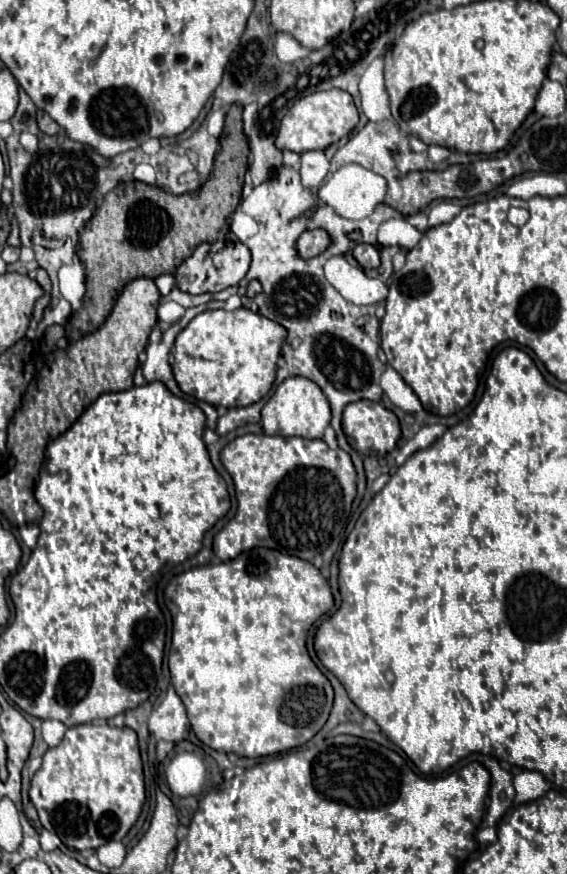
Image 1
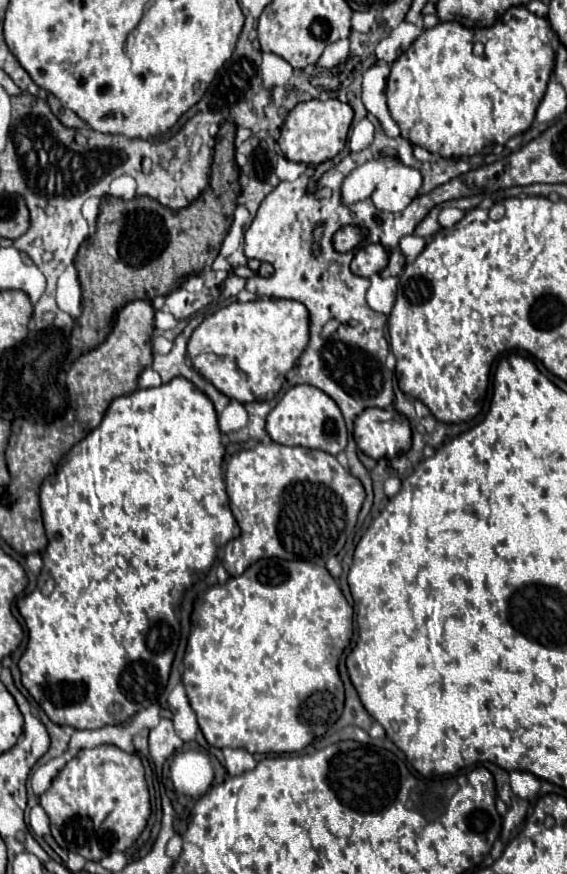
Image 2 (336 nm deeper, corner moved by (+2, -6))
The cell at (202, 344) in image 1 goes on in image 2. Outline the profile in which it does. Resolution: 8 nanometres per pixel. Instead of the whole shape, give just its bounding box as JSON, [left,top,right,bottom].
[188,298,310,404]

